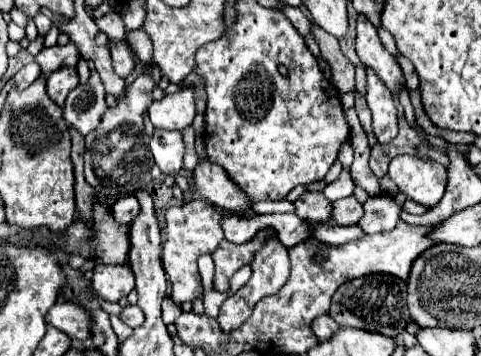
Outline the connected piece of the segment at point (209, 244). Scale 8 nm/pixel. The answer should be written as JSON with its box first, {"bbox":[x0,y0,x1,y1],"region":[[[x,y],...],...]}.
{"bbox":[162,199,224,303],"region":[[[194,199],[188,201],[186,205],[176,205],[166,209],[164,213],[164,253],[162,253],[162,263],[166,269],[166,275],[172,283],[172,299],[176,303],[184,301],[194,301],[202,297],[202,279],[198,273],[198,257],[204,253],[212,253],[220,241],[224,239],[222,231],[222,219],[224,213],[218,211],[212,203],[206,203],[204,199]]]}

